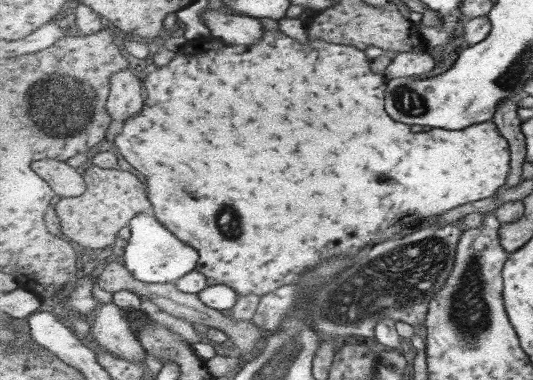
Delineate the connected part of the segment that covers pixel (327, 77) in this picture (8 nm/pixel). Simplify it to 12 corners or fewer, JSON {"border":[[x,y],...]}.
{"border":[[265,31],[114,140],[238,296],[498,195],[364,50]]}

